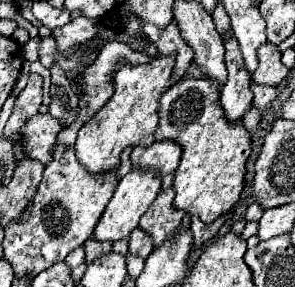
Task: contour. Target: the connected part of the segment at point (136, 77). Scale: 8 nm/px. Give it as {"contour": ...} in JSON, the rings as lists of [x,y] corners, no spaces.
{"contour":[[[158,56],[148,64],[126,64],[114,74],[114,96],[80,128],[74,146],[80,164],[90,174],[116,170],[126,146],[150,146],[154,142],[154,128],[158,126],[158,98],[172,86],[172,66],[174,56]]]}

